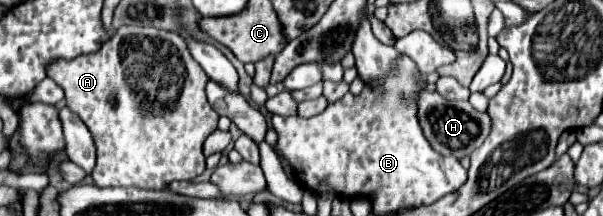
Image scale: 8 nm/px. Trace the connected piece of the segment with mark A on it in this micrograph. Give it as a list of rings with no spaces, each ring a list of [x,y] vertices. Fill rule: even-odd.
[[[122,25],[96,53],[76,57],[70,65],[72,67],[60,67],[60,61],[56,61],[48,69],[48,77],[64,89],[66,107],[88,125],[94,137],[98,161],[92,179],[98,187],[162,189],[170,181],[192,181],[204,173],[206,157],[202,153],[202,141],[216,129],[218,113],[206,101],[204,89],[210,77],[190,57],[178,33],[156,27]]]

